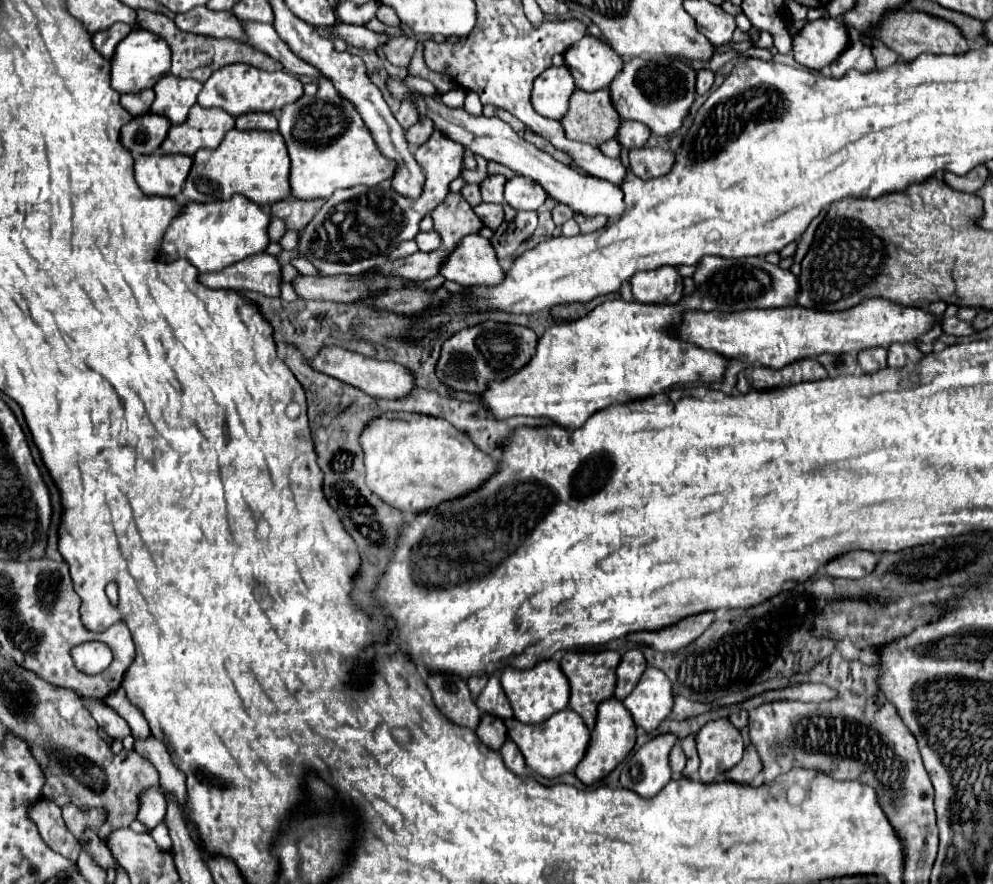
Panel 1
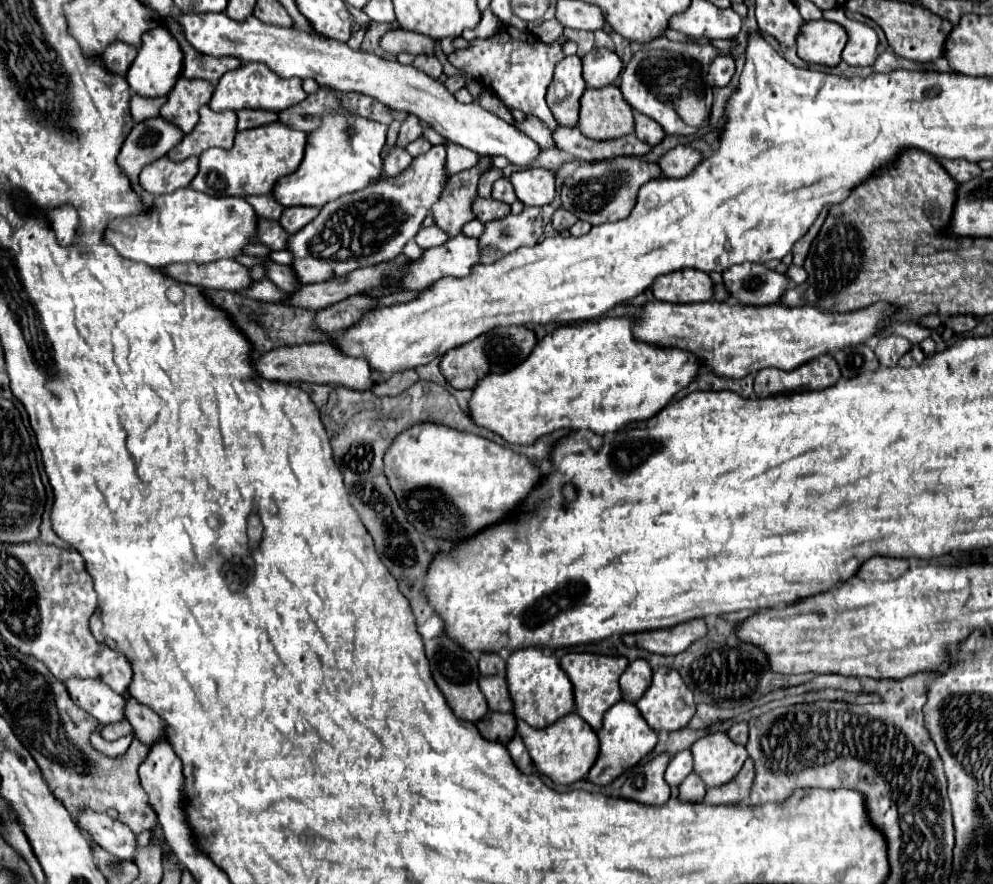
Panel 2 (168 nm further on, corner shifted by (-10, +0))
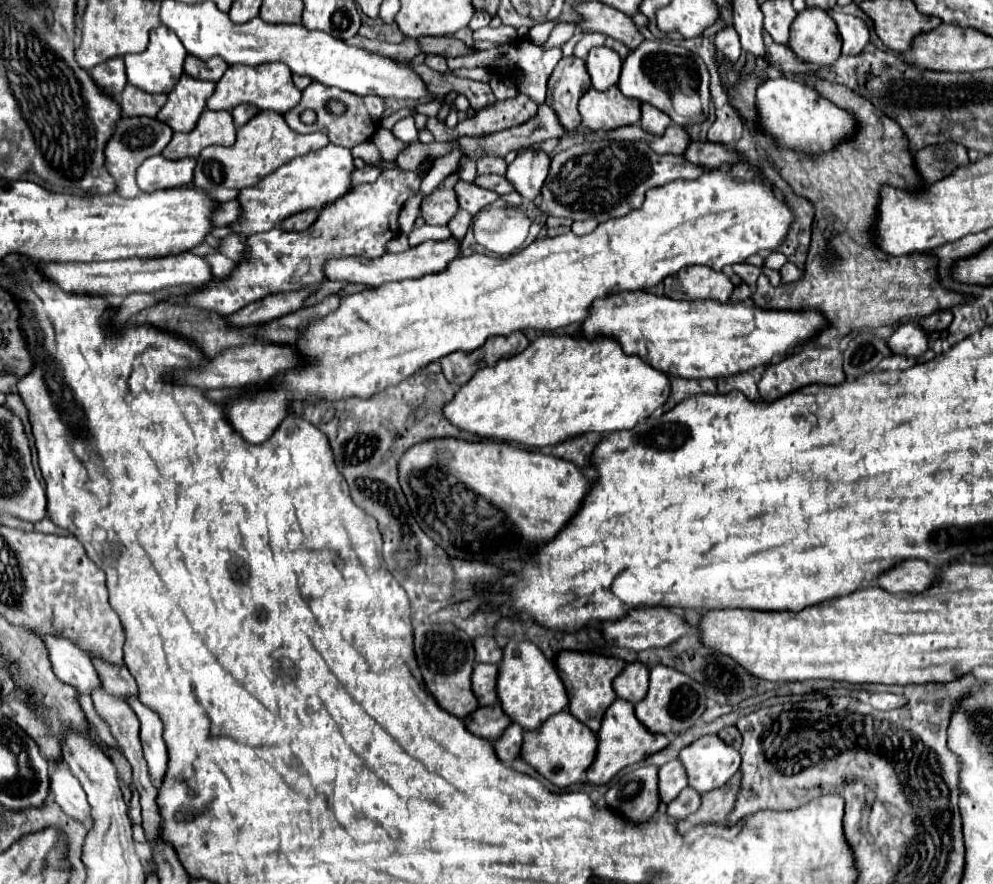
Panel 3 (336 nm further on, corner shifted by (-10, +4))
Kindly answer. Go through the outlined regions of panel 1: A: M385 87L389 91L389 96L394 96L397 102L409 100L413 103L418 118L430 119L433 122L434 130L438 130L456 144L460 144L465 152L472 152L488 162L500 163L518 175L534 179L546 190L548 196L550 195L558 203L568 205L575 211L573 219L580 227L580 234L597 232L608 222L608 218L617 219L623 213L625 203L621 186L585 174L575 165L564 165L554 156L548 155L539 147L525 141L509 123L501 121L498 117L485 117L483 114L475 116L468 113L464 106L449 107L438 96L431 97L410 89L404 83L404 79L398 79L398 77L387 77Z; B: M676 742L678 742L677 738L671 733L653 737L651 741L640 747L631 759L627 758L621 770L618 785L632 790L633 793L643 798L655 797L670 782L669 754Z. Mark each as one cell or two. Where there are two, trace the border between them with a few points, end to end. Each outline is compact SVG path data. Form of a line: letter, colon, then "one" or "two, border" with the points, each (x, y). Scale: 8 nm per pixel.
A: two, border (575, 214), (581, 213), (587, 216), (603, 214), (608, 217)
B: one

